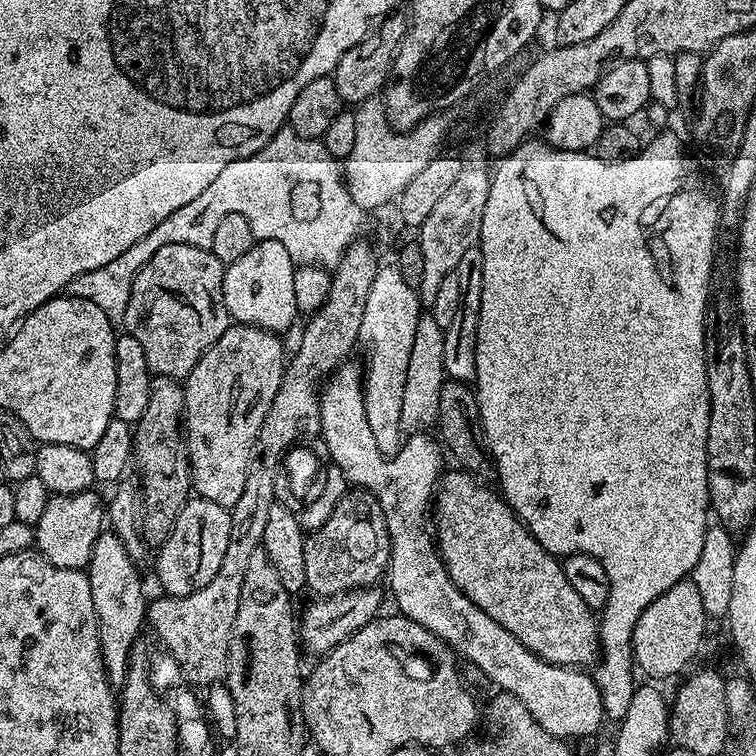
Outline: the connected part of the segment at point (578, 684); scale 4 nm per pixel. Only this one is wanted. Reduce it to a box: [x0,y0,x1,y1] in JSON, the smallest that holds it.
[347,433,606,740]

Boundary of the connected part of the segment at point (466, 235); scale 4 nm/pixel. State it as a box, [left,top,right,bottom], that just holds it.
[418,166,490,306]

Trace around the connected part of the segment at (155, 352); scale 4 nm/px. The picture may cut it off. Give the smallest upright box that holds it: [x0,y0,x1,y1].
[122,244,230,381]

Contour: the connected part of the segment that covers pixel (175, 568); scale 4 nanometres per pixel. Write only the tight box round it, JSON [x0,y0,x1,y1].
[155,498,231,595]

